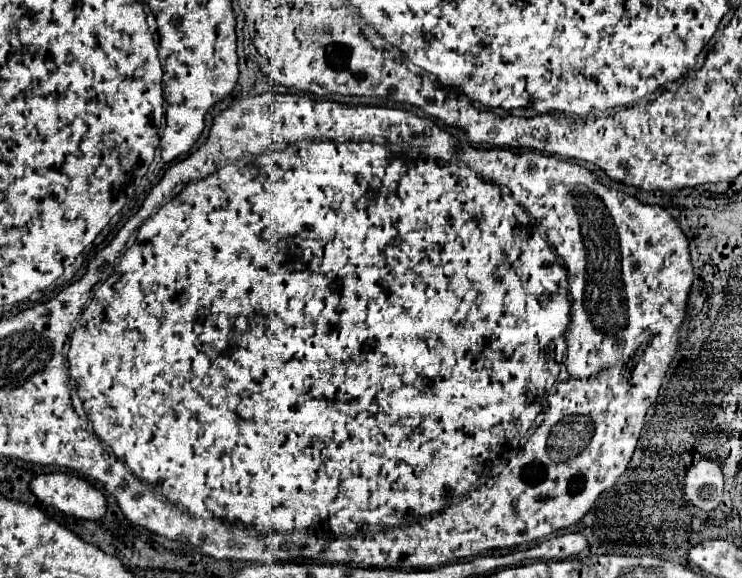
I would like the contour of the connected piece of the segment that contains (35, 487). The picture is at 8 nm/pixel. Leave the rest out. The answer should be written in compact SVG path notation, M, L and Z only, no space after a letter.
M43 473L31 481L33 495L65 515L77 519L101 519L107 511L105 495L89 481L71 473Z

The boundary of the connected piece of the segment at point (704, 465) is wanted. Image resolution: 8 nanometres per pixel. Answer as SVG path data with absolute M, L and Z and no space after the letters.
M713 461L695 463L685 477L685 493L691 503L703 511L713 511L719 507L723 497L723 473Z

